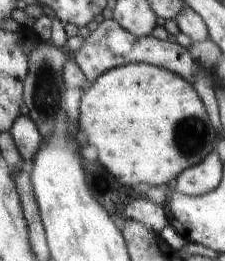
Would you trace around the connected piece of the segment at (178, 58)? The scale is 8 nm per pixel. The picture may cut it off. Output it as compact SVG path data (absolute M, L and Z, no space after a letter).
M102 19L98 24L92 27L92 34L84 39L83 45L74 53L75 63L79 69L84 73L87 81L94 82L98 77L116 68L117 66L124 66L134 63L146 63L160 68L165 68L173 73L179 74L185 81L193 85L193 81L197 79L199 71L205 71L193 59L189 50L170 38L169 40L159 40L154 36L135 37L126 29L121 27L115 19Z

